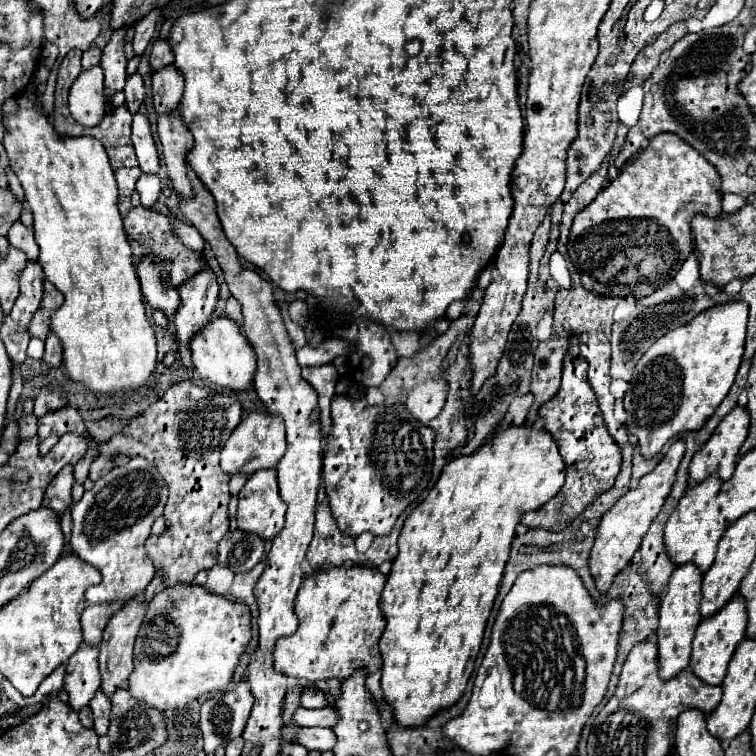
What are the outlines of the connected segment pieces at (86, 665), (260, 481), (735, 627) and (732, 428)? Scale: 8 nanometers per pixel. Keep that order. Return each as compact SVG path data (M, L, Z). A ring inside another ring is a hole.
M82 644L80 650L72 654L66 664L64 690L68 692L68 706L76 712L88 706L88 702L100 688L100 670L96 666L96 654L98 648Z
M258 470L238 494L238 528L262 540L274 540L284 526L284 502L278 496L276 470Z
M736 592L734 598L716 614L702 618L696 628L696 638L692 642L692 658L690 670L704 680L706 684L722 684L726 676L726 666L738 646L738 642L746 636L746 600Z
M734 406L724 416L710 440L694 454L690 462L692 482L702 482L710 474L728 480L736 466L736 454L744 444L750 428L750 414L744 406Z

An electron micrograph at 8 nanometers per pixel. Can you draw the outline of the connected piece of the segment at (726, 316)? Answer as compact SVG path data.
M742 300L716 304L700 312L692 322L660 336L648 352L640 358L634 368L634 376L630 380L630 388L624 394L624 408L628 412L626 428L630 434L638 438L638 446L644 458L656 456L662 446L684 430L698 430L702 424L714 414L720 402L726 398L730 386L734 384L736 372L742 362L744 354L744 340L746 340L746 324L748 324L748 306Z

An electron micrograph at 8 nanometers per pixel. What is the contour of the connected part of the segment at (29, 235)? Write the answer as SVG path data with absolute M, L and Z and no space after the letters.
M20 220L14 222L12 228L8 230L8 242L10 242L12 246L24 250L30 262L36 262L36 260L38 260L40 250L38 250L38 244L36 244L36 240L34 240L34 232L32 232L32 228L26 228Z

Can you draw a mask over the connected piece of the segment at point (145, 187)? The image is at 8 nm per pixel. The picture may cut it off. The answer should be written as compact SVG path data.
M142 174L140 176L140 182L136 184L136 190L140 194L142 206L144 208L150 208L158 200L158 194L160 194L160 178L156 174Z

